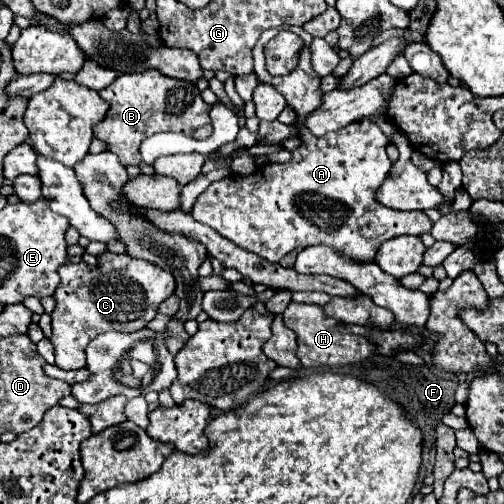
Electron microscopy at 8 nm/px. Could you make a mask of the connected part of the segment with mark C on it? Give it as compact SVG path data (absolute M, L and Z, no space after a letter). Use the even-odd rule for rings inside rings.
M106 252L102 256L98 256L98 264L90 266L86 262L66 262L60 270L60 286L54 292L54 300L56 300L56 308L52 312L52 336L50 342L54 346L54 356L56 356L56 364L64 370L78 370L82 366L86 366L86 346L90 340L94 340L98 334L108 332L108 330L116 330L116 332L136 332L140 328L144 328L156 314L158 314L158 306L162 300L166 300L172 292L174 292L174 278L170 276L170 272L158 268L156 264L150 264L146 260L138 260L132 256L124 256L124 254L114 254L114 252Z

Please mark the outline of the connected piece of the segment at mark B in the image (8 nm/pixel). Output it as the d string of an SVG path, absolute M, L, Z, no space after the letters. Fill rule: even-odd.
M154 68L118 76L114 84L100 90L100 96L110 104L110 108L104 120L94 126L94 136L104 140L108 150L114 152L124 166L140 164L140 142L156 132L180 132L192 138L206 138L212 134L208 116L210 106L202 100L200 90L192 82L162 76L162 72Z

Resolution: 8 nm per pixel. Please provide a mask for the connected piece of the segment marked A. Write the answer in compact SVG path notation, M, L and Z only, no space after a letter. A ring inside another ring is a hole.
M365 117L340 130L338 134L326 134L320 138L312 136L308 130L300 136L302 146L294 150L294 160L284 164L266 164L260 166L250 176L230 174L218 182L212 182L196 200L192 208L194 220L214 228L220 236L232 240L236 246L254 252L270 262L278 262L282 256L296 248L305 248L312 244L330 246L348 260L356 262L374 262L378 248L396 236L412 234L420 236L432 230L432 222L424 212L398 212L386 208L374 200L378 188L388 176L392 162L386 156L388 138L380 128Z

